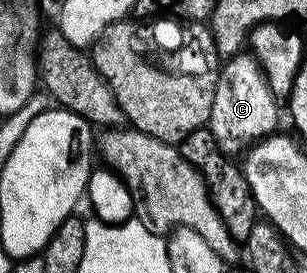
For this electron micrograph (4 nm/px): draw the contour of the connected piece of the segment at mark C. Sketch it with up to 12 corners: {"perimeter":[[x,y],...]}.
{"perimeter":[[226,59],[209,129],[235,156],[278,129],[256,61]]}

